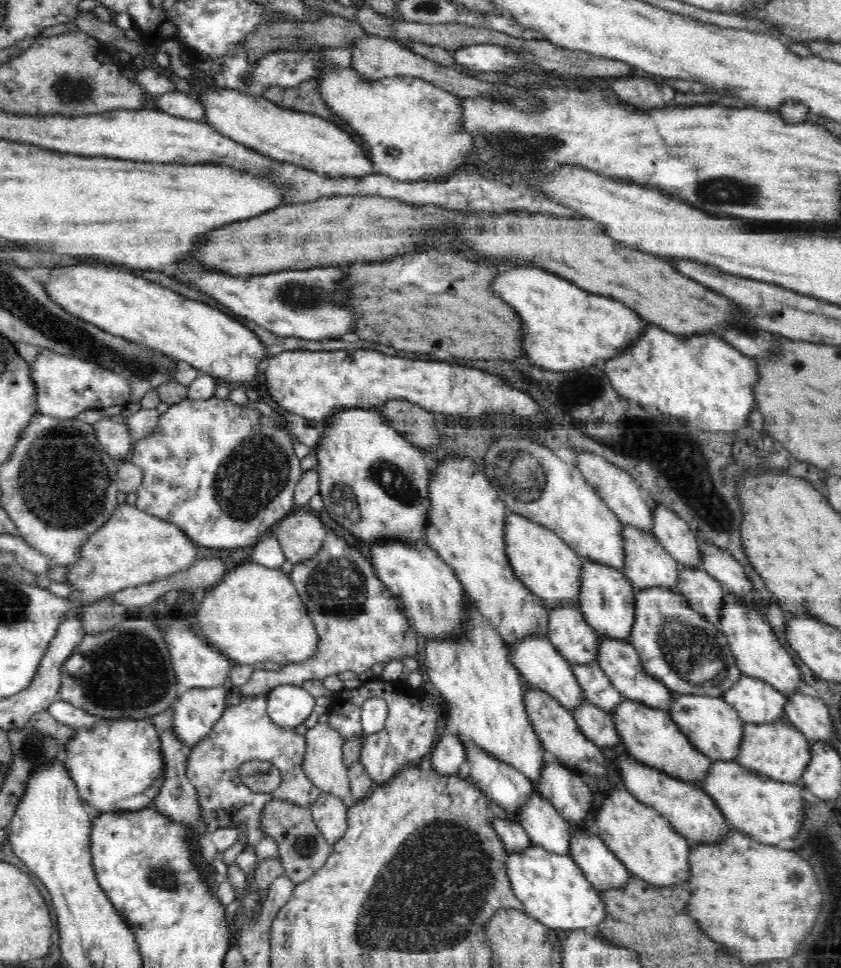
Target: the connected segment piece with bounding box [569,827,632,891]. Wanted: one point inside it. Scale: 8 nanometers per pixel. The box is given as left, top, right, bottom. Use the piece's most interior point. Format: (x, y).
(601, 867)

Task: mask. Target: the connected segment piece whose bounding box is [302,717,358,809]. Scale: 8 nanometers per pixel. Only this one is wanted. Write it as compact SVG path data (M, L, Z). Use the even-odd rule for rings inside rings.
M313 717L309 722L304 740L306 740L307 746L306 758L302 763L304 775L315 787L320 789L320 792L328 792L338 799L342 799L348 809L354 807L358 800L351 795L349 777L347 776L348 770L344 766L343 760L342 748L345 740L343 740L342 735L332 725L328 725L324 717Z

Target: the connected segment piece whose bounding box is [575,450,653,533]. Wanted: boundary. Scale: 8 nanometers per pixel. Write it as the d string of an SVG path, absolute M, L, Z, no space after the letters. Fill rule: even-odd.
M581 450L575 456L576 466L586 479L586 482L602 497L607 507L619 518L624 525L638 527L648 533L653 530L653 518L651 509L641 497L640 489L636 481L620 467L614 466L610 461L598 456L592 452Z

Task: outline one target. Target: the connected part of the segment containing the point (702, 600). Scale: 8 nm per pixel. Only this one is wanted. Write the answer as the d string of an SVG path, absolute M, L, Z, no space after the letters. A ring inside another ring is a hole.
M680 566L675 588L676 592L688 599L688 605L692 610L719 626L725 595L720 581L710 576L703 568Z

